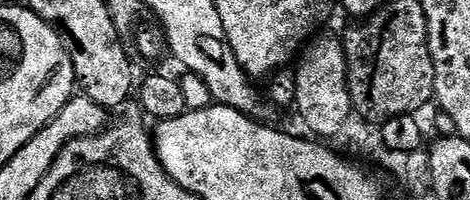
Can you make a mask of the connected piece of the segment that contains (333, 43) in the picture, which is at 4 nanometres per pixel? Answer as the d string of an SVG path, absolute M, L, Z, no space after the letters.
M327 31L315 33L304 45L294 69L297 78L296 113L299 112L304 124L313 132L311 134L323 140L334 139L353 112L351 95L348 92L347 59L343 42L337 34L335 36Z

